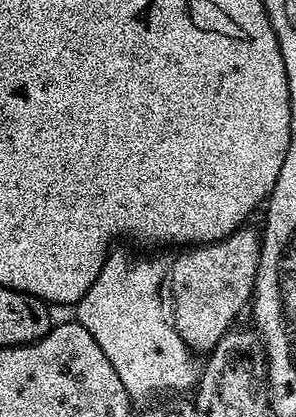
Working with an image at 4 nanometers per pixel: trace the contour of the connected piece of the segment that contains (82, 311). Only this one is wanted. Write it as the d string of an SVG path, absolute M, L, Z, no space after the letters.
M117 250L107 255L92 288L76 303L76 320L103 348L131 399L168 388L193 389L202 366L176 330L173 287L165 265Z

